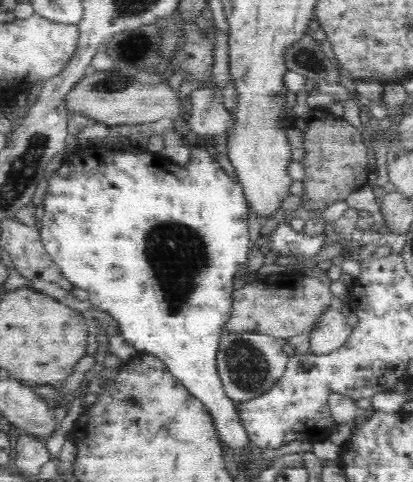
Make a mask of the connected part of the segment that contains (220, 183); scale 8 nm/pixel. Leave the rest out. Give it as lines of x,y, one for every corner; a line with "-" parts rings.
76,136
72,142
71,139
65,140
64,157
61,167
53,172
51,177
48,176
49,187
45,193
45,200
42,202
44,217
40,229
41,240
51,259
61,268
61,273
73,285
79,289
89,292
89,301
93,308
107,312
115,319
118,324
120,334
125,341
132,345
138,353
151,353
158,357
167,367
168,370
186,386
195,397
202,401
202,404
209,410
214,420
214,426
218,429
219,438
223,440
227,447
233,451
233,456
239,463
243,459
251,461
249,436
243,427
240,415
236,409
235,402
230,399
223,390
223,383
217,374
215,366
215,355
219,347
219,339
224,333
224,325
227,323
233,309
233,277
239,269
244,267
249,255
249,221
247,215
247,201
244,198
244,190
237,183
233,183
225,171
211,159
211,155
203,149
191,147
191,164
188,167
179,167
175,163
163,163
153,157
151,161
151,152
133,150
122,151
113,154
109,151
107,137
90,139
89,136

